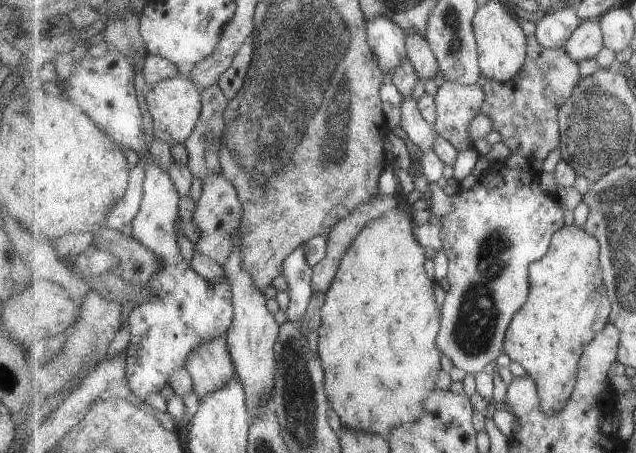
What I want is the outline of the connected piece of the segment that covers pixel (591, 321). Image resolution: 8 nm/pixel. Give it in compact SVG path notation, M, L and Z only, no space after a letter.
M564 225L553 236L549 251L530 265L530 296L522 310L514 315L505 336L505 354L518 361L537 384L542 408L553 415L568 402L577 383L578 367L585 348L609 324L613 304L605 286L601 265L601 242L578 225Z

